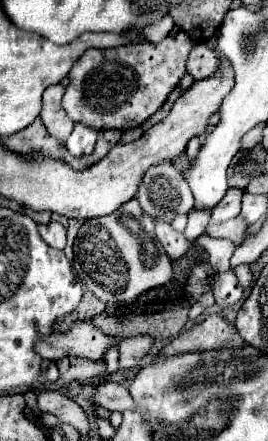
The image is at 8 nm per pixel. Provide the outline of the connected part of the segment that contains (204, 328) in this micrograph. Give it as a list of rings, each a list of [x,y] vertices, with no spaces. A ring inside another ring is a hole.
[[[207,316],[203,322],[195,324],[191,330],[171,340],[157,356],[167,358],[185,352],[205,352],[221,348],[243,348],[243,346],[245,342],[237,334],[235,326],[227,324],[221,316]]]

